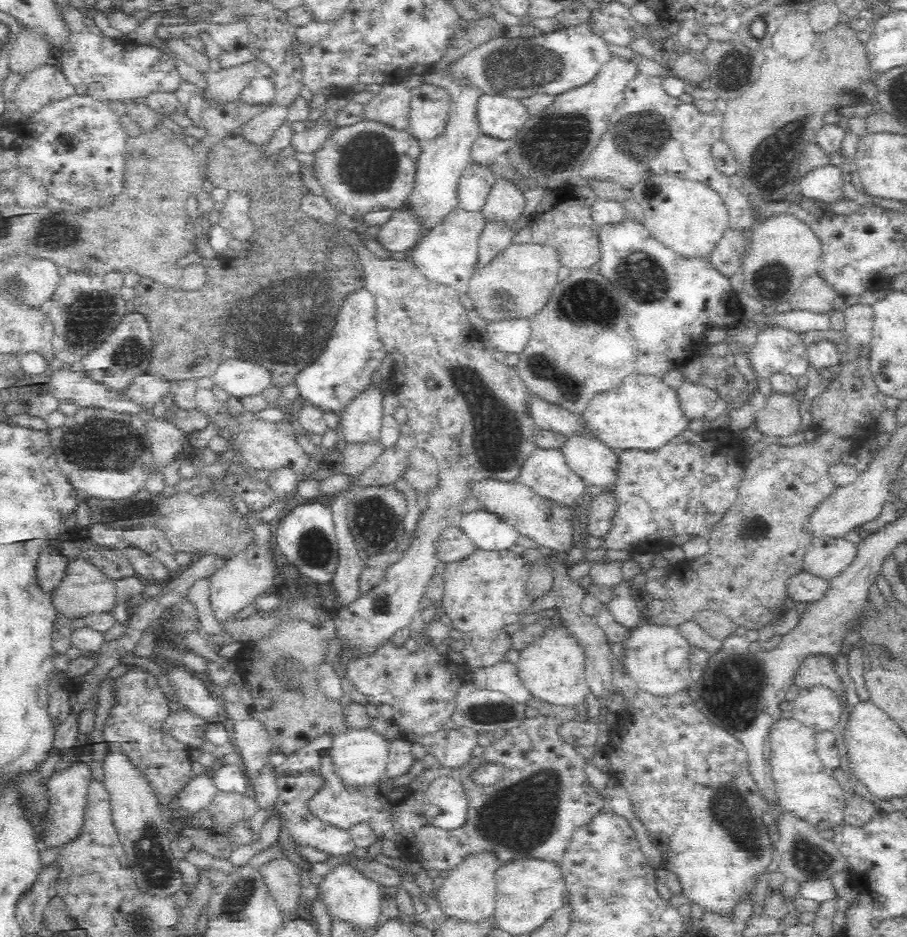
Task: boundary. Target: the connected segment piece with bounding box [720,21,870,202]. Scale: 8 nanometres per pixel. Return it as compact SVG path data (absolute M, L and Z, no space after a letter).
M847 21L838 23L826 32L817 33L818 42L812 47L810 54L800 60L800 64L792 64L784 58L764 62L755 82L744 87L736 100L727 102L720 140L732 152L733 158L736 158L737 174L743 182L741 189L754 201L760 201L756 198L762 198L762 202L782 200L797 194L800 154L804 145L813 142L817 132L824 126L824 115L844 90L840 84L848 84L856 90L864 80L870 78L866 69L863 41L857 39L855 33Z

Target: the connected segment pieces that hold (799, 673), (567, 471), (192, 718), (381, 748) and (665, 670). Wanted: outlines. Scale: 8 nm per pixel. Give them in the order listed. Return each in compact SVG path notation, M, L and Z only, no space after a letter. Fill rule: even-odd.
M810 654L802 660L796 670L792 684L802 688L823 684L839 694L842 687L827 655Z
M536 448L522 464L517 480L540 497L567 507L579 504L588 486L554 448Z
M181 706L165 718L162 733L188 745L190 749L196 749L207 740L206 730L208 730L208 724L202 718Z
M346 729L346 732L336 735L328 755L332 761L333 775L337 777L341 787L360 790L381 783L387 768L387 743L388 740L372 730Z
M648 621L644 624L637 624L622 642L623 655L621 656L620 666L623 667L625 673L638 684L638 686L653 694L654 696L666 696L674 694L680 690L687 689L690 684L689 659L686 657L676 669L670 669L666 663L666 652L672 648L682 648L687 656L694 650L690 644L690 638L687 638L680 632L679 626L670 624L654 624ZM632 638L632 640L630 640ZM662 638L678 638L674 642L662 640ZM672 644L672 646L670 646Z

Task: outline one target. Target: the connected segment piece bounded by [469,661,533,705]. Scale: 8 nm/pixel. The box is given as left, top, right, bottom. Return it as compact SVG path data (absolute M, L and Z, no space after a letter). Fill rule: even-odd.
M500 661L491 667L475 669L470 674L469 681L476 688L504 693L520 704L531 705L533 702L531 692L526 690L519 680L516 664L509 661Z

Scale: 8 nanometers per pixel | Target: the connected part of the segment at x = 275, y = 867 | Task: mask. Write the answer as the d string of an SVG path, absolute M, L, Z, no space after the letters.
M282 857L259 867L269 891L274 896L284 916L293 914L300 904L302 868Z

